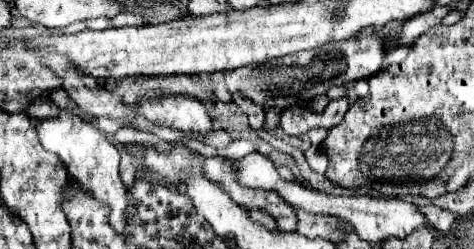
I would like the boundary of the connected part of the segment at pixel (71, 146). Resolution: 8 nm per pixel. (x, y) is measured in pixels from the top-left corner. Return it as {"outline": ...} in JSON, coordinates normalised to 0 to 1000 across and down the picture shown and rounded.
{"outline":[[[133,434],[112,474],[78,474],[74,522],[82,538],[86,586],[103,610],[116,610],[133,643],[137,683],[162,715],[162,731],[171,731],[171,755],[188,763],[196,787],[234,827],[234,908],[247,932],[264,924],[264,859],[281,859],[281,811],[272,811],[268,755],[251,707],[251,602],[175,458]]]}

